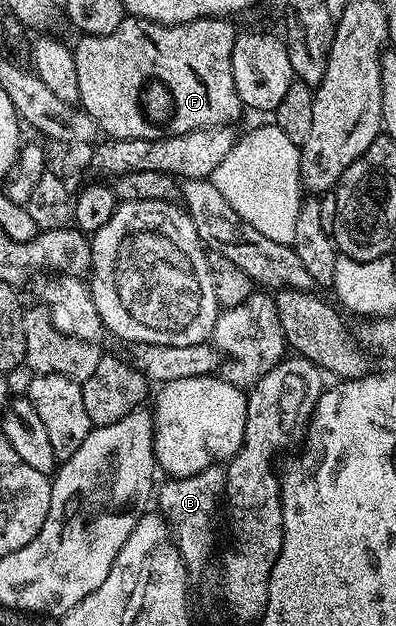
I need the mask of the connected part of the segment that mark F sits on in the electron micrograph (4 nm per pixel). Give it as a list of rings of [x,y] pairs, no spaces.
[[[126,17],[115,33],[81,35],[73,47],[81,109],[97,122],[106,136],[115,139],[158,139],[186,135],[204,127],[236,124],[243,104],[231,73],[231,53],[239,31],[229,23],[232,22],[225,17],[210,17],[168,27],[146,19]]]

